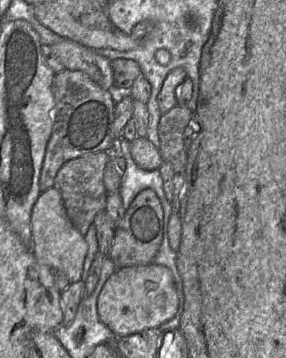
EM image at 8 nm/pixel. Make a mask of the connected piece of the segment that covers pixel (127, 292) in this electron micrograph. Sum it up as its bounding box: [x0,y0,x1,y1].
[97,263,178,337]

